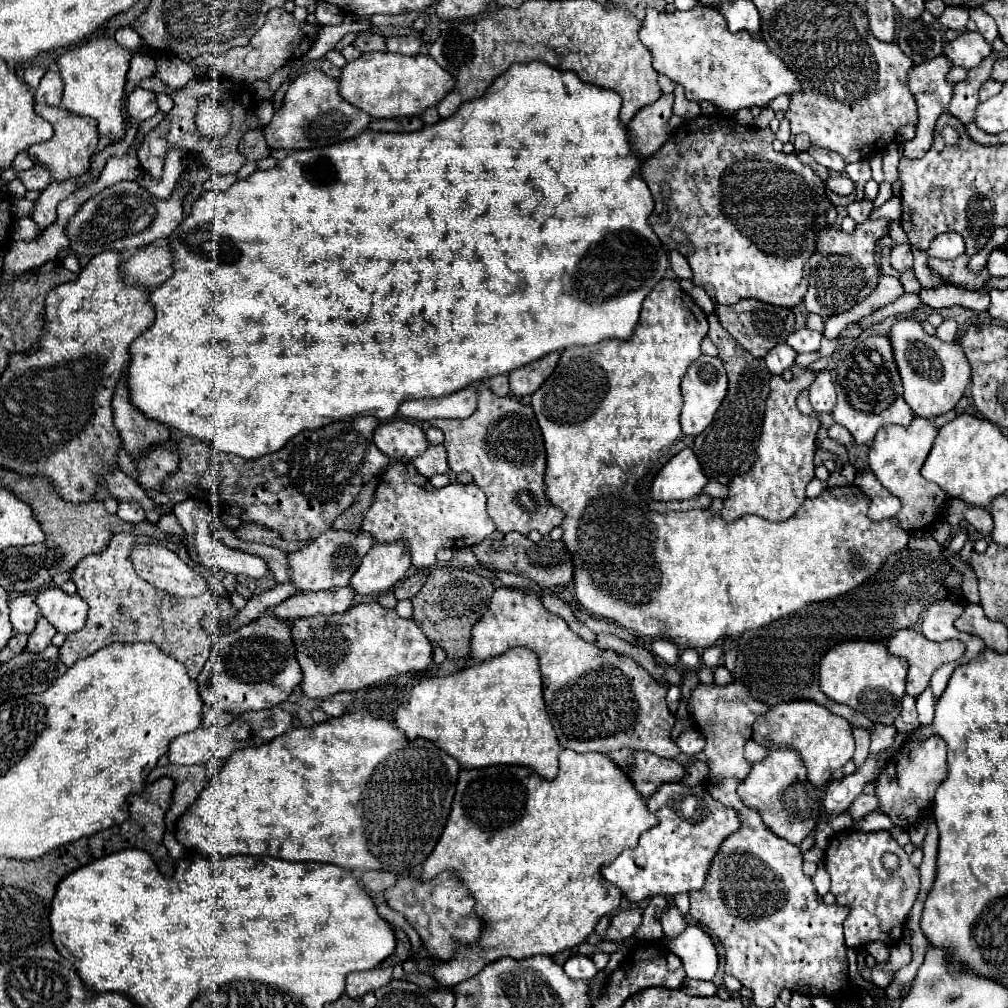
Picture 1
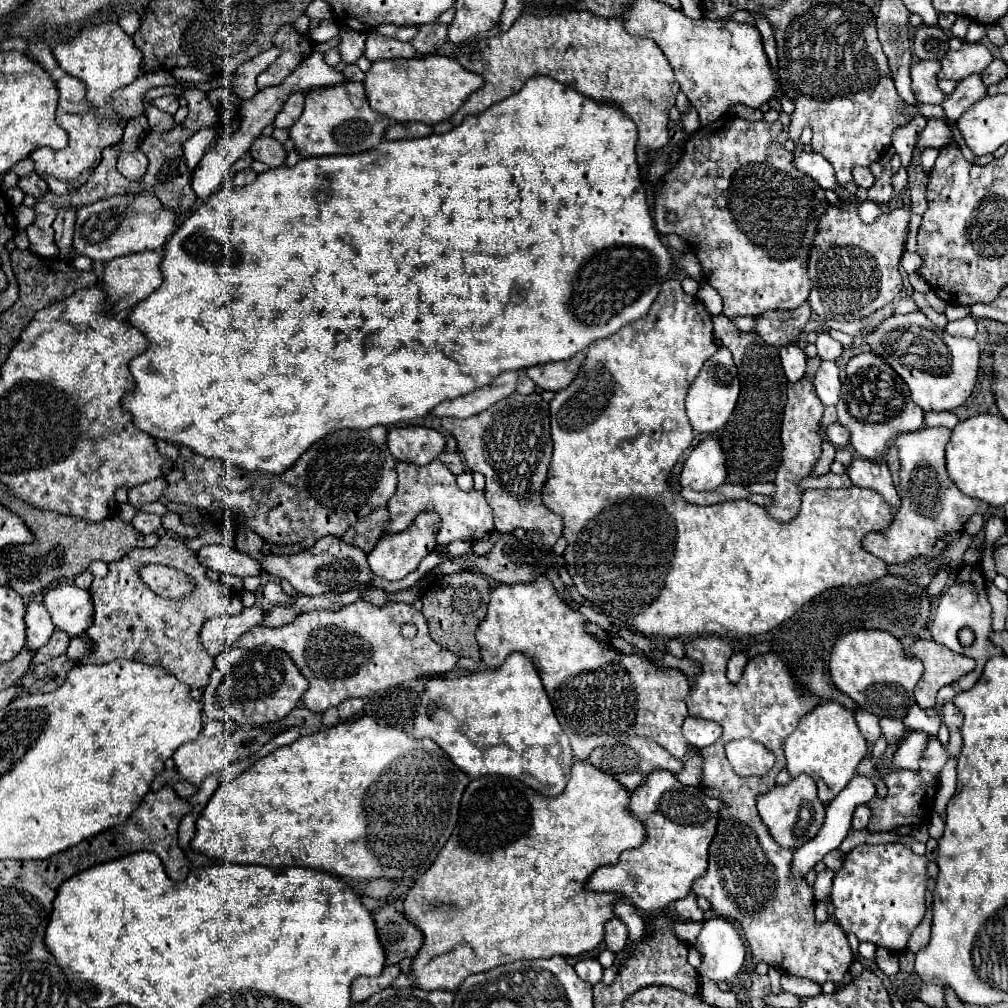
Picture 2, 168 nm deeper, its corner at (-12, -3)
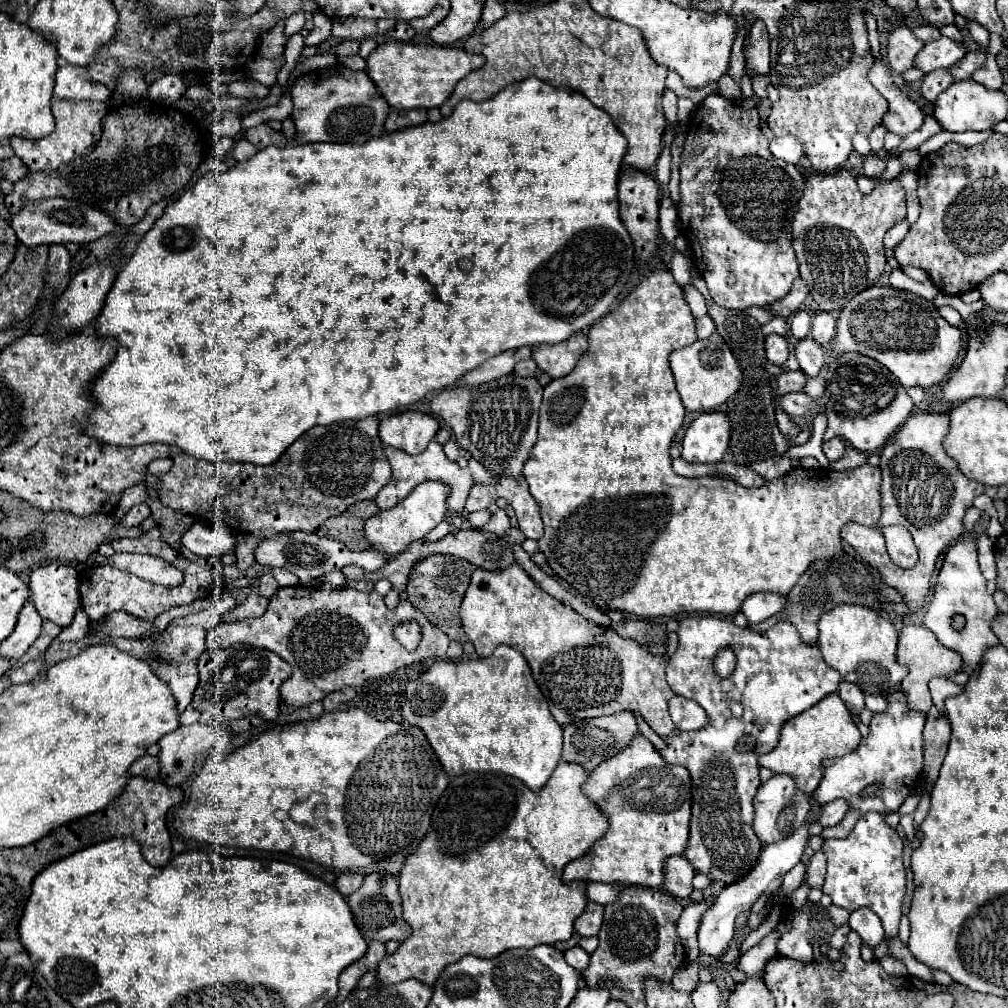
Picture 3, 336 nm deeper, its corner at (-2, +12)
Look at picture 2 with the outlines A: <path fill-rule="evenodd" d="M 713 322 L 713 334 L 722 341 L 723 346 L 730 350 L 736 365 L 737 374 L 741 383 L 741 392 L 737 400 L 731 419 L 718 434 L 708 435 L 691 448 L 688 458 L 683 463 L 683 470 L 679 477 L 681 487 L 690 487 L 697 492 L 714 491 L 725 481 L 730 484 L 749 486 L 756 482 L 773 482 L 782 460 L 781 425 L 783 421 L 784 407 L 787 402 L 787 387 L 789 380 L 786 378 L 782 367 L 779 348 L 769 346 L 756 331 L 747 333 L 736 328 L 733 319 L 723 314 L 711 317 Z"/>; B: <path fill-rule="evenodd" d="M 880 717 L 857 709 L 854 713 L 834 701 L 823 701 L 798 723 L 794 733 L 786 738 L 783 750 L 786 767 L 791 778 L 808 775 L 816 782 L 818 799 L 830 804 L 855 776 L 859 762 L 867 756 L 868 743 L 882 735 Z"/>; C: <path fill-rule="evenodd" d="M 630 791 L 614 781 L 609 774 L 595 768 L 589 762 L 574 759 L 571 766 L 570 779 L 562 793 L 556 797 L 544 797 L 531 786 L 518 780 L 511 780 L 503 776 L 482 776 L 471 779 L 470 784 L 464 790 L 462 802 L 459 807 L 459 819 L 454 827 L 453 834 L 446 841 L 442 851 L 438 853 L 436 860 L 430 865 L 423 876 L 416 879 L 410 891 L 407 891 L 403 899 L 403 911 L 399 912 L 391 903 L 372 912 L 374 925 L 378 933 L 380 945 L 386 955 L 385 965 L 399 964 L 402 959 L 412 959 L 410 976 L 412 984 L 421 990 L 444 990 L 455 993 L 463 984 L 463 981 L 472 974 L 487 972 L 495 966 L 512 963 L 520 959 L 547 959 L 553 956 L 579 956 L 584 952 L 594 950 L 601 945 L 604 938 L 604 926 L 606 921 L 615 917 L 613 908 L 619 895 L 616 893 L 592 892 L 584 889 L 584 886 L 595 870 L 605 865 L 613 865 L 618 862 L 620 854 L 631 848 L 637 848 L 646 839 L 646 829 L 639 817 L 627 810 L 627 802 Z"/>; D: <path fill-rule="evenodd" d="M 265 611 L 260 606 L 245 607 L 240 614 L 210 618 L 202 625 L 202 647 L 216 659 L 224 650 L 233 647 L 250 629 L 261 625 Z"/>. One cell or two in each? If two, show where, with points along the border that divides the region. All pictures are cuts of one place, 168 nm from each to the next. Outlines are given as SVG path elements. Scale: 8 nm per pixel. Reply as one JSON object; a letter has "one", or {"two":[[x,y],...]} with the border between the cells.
{"A":{"two":[[717,434],[722,451],[726,456],[727,480]]},"B":{"two":[[854,713],[853,716],[859,732],[867,743]]},"C":{"two":[[404,914],[420,930],[422,935],[422,944],[412,959]]},"D":"one"}

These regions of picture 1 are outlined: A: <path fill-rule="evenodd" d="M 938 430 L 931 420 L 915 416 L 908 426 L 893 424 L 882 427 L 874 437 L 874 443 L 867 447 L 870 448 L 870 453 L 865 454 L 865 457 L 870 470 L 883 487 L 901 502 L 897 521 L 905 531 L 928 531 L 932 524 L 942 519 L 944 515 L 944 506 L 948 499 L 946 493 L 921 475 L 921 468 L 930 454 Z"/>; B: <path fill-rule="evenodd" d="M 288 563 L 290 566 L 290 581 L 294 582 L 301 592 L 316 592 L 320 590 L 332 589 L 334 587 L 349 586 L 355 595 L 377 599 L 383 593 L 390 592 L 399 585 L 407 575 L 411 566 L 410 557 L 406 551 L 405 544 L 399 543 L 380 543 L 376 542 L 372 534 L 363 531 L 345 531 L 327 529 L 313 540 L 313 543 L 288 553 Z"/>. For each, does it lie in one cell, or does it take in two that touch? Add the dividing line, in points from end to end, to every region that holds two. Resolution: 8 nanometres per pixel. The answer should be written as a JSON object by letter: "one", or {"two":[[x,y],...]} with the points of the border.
{"A":"one","B":{"two":[[377,542],[352,573],[349,578],[349,585]]}}

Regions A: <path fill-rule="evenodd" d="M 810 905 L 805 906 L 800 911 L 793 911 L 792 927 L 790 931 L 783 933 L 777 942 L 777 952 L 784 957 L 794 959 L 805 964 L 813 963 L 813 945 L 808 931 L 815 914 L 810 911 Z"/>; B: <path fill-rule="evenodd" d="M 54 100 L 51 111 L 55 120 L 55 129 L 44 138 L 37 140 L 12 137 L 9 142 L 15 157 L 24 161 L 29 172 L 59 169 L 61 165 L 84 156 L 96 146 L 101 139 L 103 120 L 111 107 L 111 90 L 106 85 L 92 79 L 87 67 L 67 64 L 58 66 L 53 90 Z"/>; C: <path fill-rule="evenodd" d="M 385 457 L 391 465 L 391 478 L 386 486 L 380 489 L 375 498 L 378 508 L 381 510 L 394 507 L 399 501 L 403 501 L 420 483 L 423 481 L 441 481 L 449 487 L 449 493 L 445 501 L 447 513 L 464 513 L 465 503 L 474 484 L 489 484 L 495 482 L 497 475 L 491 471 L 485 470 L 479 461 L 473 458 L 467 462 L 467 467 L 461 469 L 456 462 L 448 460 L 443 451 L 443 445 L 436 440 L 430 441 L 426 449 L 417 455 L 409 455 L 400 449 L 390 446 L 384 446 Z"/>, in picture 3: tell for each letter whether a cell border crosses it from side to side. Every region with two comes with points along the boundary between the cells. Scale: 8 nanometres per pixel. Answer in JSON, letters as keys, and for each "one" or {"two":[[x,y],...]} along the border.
{"A":"one","B":{"two":[[54,99],[86,99],[107,102]]},"C":"one"}

